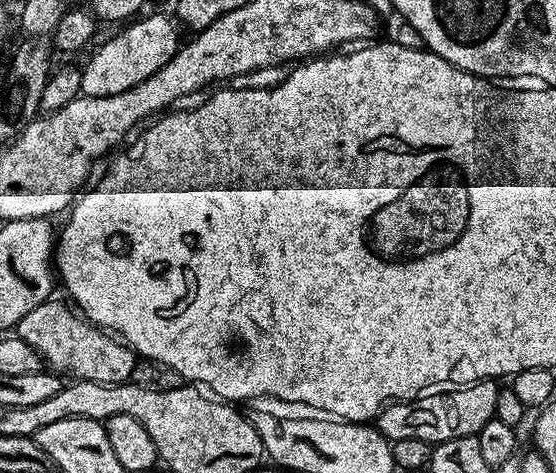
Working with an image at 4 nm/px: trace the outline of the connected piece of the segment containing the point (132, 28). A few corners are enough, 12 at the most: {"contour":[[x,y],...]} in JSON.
{"contour":[[179,25],[119,27],[81,69],[83,96],[124,94],[178,53]]}

